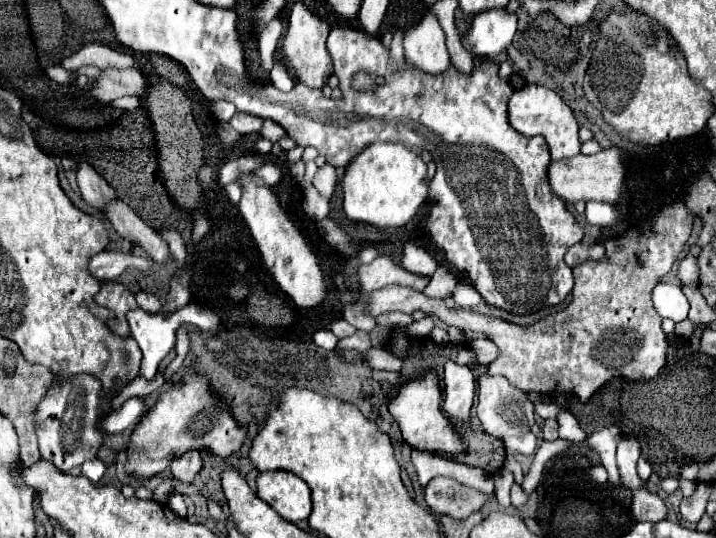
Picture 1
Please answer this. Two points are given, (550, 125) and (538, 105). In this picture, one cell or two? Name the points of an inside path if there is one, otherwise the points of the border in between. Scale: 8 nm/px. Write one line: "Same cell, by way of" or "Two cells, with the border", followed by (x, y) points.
Same cell, by way of (546, 125), (546, 115)

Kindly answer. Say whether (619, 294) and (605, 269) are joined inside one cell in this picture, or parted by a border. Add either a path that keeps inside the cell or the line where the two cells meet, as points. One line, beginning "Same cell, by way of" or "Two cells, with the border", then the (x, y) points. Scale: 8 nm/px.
Same cell, by way of (609, 288)

